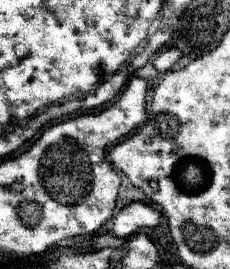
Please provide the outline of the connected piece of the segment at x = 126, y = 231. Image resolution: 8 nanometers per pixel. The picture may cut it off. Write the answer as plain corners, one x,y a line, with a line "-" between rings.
130,202
126,204
118,216
114,218
112,232
120,238
140,232
144,228
154,228
160,224
160,212
144,202

